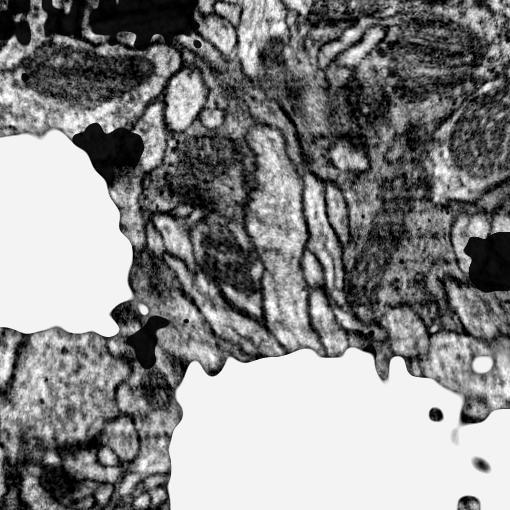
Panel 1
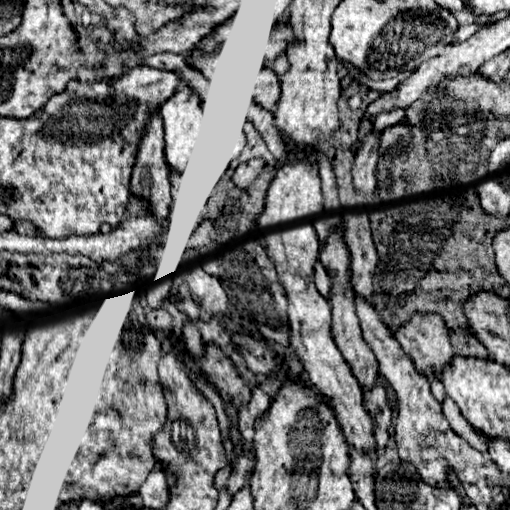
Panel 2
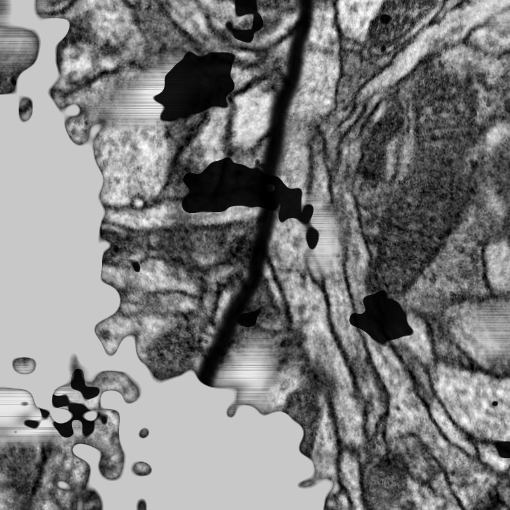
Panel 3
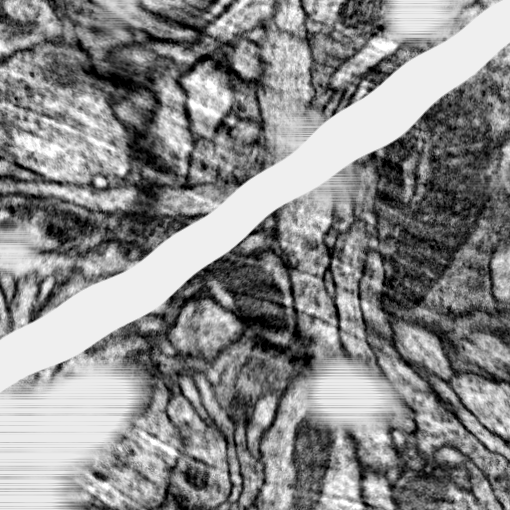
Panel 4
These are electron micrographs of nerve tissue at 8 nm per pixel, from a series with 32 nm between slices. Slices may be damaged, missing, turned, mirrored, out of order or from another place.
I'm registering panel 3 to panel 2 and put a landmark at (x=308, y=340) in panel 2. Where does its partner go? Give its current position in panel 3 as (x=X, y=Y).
(x=307, y=328)

